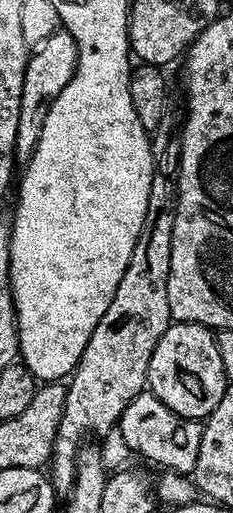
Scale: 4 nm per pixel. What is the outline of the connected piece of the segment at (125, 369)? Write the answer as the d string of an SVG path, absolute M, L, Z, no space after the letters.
M163 125L153 132L150 148L154 158L154 176L152 189L148 189L148 213L144 213L144 225L140 229L136 249L132 249L128 269L124 269L124 277L120 277L120 285L116 285L116 293L104 317L100 317L96 329L92 329L92 337L88 337L88 345L74 374L68 379L64 413L48 464L48 478L58 497L69 496L74 487L78 450L91 437L98 437L94 435L113 432L124 409L128 409L139 393L147 390L146 378L152 353L172 322L168 309L168 277L174 210L178 207L182 141L175 128L173 131L170 125Z

